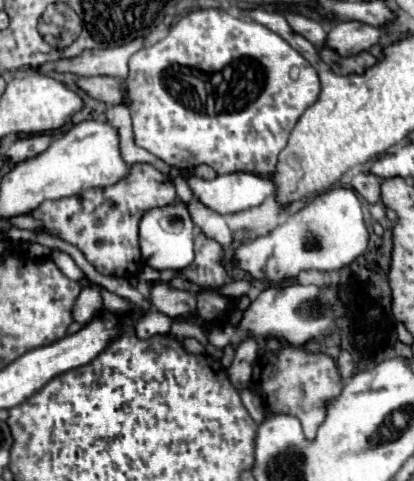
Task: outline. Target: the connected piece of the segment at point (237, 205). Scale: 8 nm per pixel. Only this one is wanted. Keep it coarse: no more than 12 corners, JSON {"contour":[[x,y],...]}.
{"contour":[[244,172],[188,186],[218,214],[242,212],[274,196],[272,180]]}

